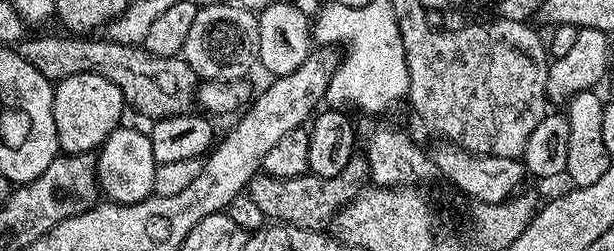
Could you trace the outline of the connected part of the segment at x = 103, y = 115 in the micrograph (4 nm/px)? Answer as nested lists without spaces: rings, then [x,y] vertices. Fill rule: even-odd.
[[[73,74],[55,84],[53,95],[53,123],[59,150],[63,154],[89,154],[104,142],[117,127],[126,106],[120,89],[99,74]]]

